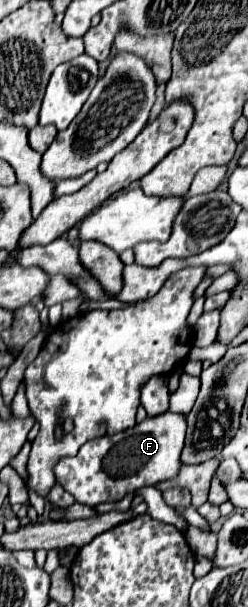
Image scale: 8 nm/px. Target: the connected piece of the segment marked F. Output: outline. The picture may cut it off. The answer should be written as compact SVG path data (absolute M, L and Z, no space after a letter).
M160 414L146 418L114 436L94 438L86 442L78 456L60 458L54 466L56 484L70 492L78 504L96 506L100 502L122 500L128 492L140 490L144 486L154 486L162 480L170 480L180 470L180 452L184 448L186 418L182 414Z

